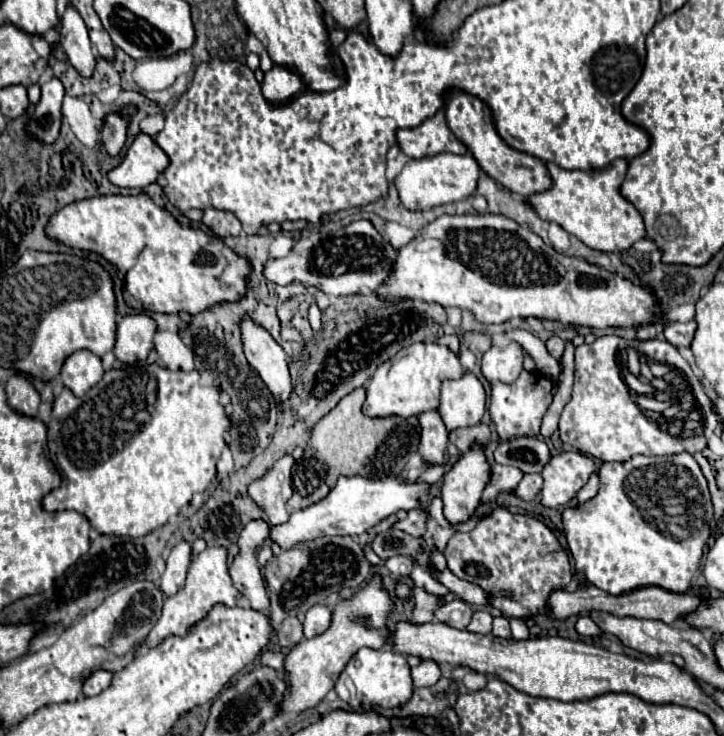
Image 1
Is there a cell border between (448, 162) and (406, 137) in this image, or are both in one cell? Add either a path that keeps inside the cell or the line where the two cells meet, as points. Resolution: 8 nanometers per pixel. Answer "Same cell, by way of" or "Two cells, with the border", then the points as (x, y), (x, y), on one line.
Two cells, with the border (410, 160), (424, 159), (424, 157), (434, 157), (434, 155), (439, 155), (440, 153), (455, 153), (458, 155), (467, 155), (469, 152)

